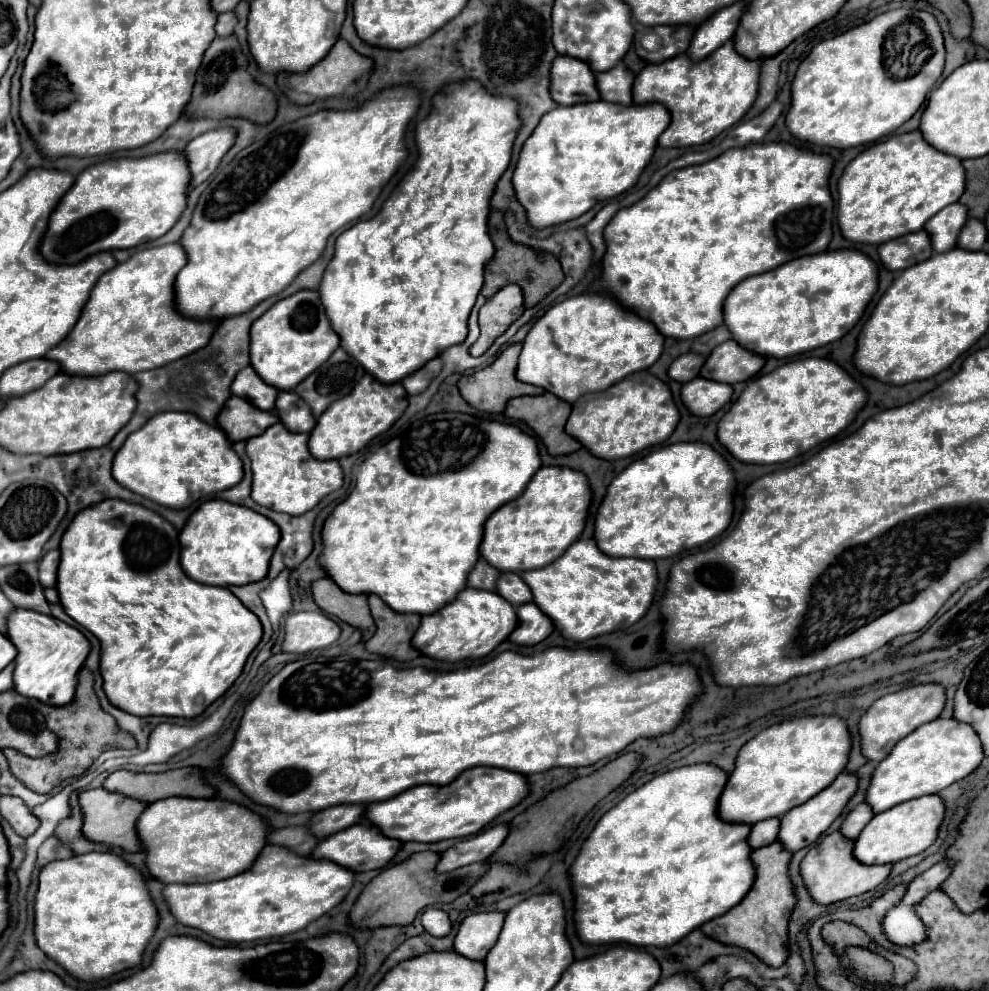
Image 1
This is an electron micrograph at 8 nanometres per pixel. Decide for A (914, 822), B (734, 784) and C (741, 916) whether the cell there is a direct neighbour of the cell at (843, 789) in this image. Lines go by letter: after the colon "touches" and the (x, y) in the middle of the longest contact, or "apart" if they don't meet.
A: apart
B: touches (814, 795)
C: touches (784, 846)

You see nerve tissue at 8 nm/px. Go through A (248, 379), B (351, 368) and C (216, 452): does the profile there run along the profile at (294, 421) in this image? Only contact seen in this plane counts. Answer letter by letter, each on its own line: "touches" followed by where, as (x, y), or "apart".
A: touches (275, 399)
B: touches (306, 403)
C: apart

